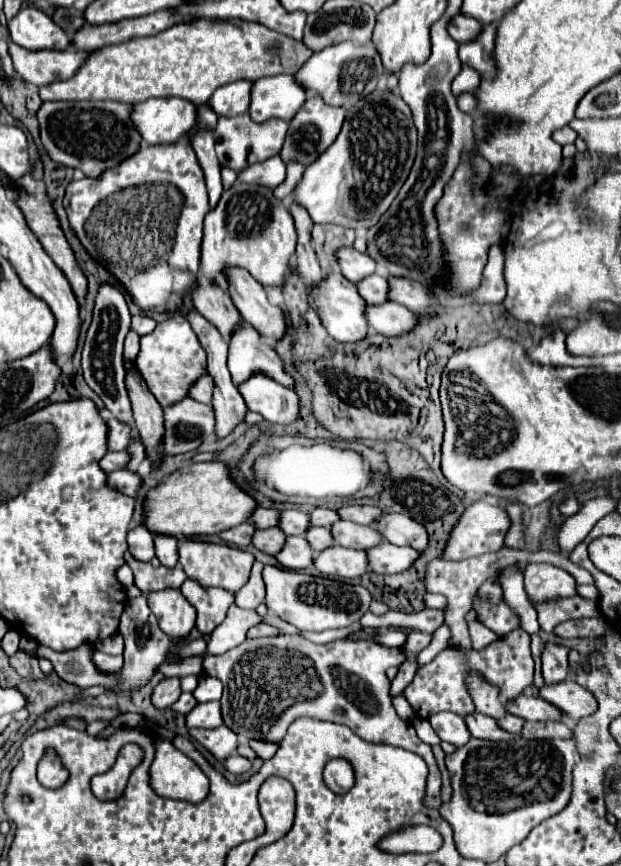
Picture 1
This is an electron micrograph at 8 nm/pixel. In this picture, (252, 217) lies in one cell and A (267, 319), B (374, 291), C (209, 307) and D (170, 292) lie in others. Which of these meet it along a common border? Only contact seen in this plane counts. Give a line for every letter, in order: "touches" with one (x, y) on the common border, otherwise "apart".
A: touches (249, 272)
B: apart
C: touches (216, 284)
D: touches (202, 237)

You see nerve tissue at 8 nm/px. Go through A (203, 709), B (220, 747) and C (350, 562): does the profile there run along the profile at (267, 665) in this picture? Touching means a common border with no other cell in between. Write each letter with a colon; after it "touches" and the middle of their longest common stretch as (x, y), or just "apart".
A: touches (220, 712)
B: touches (231, 730)
C: apart

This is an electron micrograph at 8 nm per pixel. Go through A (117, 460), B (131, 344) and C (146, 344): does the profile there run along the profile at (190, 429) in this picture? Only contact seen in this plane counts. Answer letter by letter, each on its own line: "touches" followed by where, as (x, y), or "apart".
A: apart
B: apart
C: touches (175, 402)

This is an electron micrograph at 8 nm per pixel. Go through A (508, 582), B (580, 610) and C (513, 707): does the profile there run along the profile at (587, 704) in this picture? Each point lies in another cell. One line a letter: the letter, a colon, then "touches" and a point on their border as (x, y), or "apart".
A: apart
B: apart
C: touches (551, 704)

